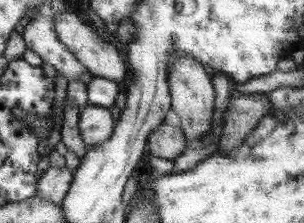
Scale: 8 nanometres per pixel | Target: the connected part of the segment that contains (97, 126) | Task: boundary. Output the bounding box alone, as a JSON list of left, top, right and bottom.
[79,104,115,147]

